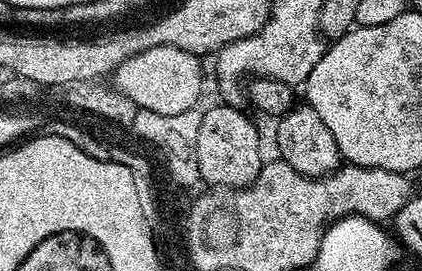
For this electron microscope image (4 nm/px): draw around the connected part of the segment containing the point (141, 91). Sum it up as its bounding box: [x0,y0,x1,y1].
[113,47,200,114]

